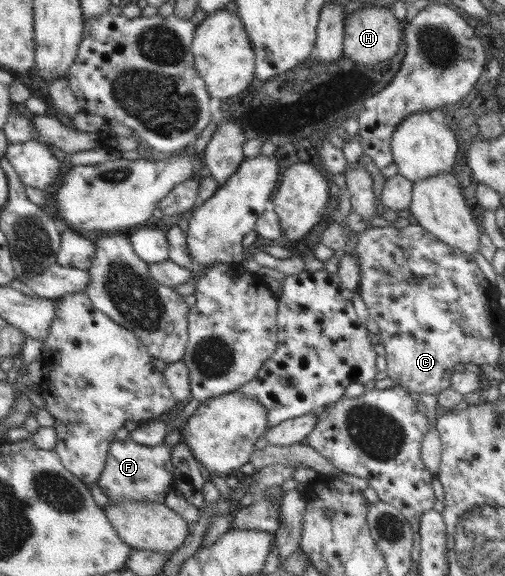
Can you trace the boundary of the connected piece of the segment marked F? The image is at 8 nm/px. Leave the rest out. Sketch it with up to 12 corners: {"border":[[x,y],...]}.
{"border":[[110,443],[97,480],[115,502],[163,503],[173,446]]}

